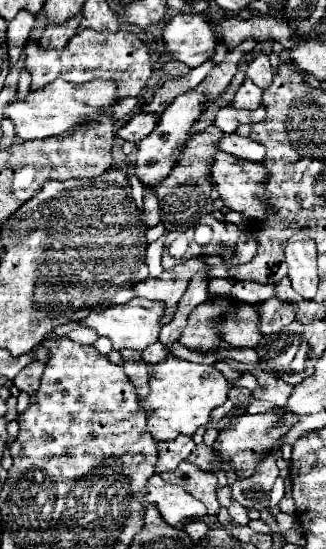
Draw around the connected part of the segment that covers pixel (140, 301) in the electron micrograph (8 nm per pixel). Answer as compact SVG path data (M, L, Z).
M132 298L126 304L112 304L100 314L92 312L88 318L82 320L82 324L94 328L98 332L98 336L108 336L116 350L122 350L122 348L144 350L150 344L158 342L158 334L162 328L160 320L164 316L164 310L166 310L166 306L162 306L162 302L152 302L146 298Z

